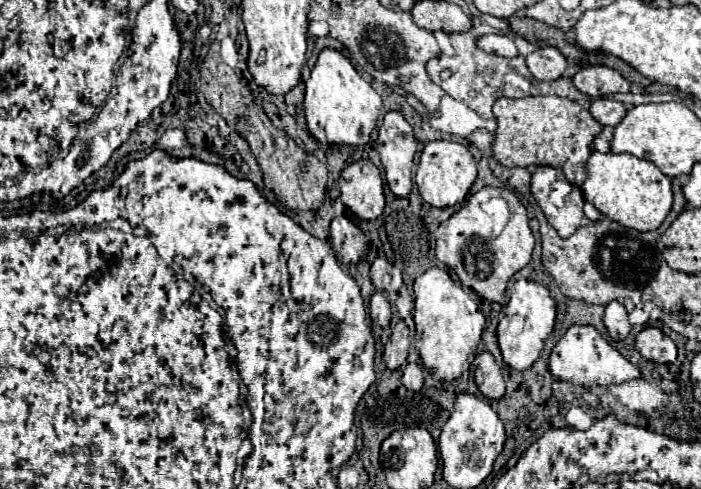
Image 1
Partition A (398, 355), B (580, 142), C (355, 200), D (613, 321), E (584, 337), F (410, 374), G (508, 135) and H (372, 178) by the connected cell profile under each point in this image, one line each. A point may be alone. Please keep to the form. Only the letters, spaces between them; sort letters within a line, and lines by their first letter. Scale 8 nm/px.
A
B G
C H
D
E
F

